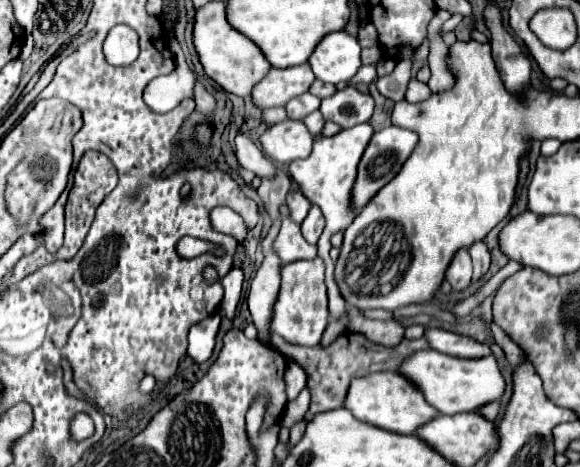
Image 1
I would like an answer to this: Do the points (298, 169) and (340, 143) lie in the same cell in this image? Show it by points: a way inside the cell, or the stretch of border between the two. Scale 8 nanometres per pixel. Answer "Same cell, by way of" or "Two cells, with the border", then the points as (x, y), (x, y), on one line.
Same cell, by way of (304, 172)

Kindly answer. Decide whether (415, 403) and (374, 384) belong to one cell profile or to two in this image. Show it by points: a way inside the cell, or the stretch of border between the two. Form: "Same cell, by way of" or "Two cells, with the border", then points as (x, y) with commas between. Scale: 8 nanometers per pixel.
Same cell, by way of (381, 394)

